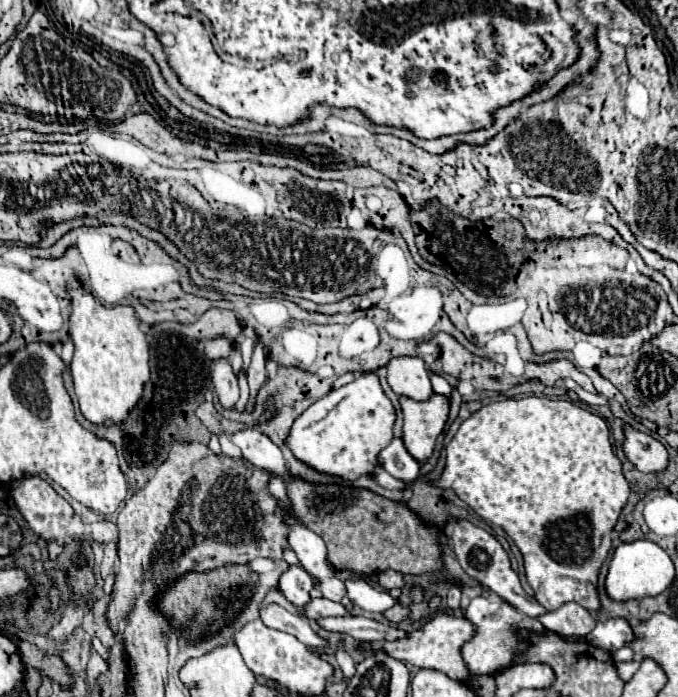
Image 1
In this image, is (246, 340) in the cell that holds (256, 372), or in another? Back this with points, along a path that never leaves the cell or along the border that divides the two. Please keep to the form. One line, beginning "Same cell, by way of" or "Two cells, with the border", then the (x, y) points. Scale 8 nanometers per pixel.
Two cells, with the border (247, 375), (247, 369), (249, 369), (249, 365), (251, 365), (251, 355), (253, 355), (253, 347), (255, 347), (255, 341), (257, 338)

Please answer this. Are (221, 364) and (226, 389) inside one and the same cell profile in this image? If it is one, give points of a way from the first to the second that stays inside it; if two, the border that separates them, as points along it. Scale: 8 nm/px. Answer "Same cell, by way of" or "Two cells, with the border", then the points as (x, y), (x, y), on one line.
Same cell, by way of (218, 377)

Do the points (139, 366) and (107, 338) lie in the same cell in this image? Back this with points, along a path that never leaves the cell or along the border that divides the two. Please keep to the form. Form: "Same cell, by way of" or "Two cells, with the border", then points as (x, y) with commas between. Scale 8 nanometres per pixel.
Same cell, by way of (137, 368)

